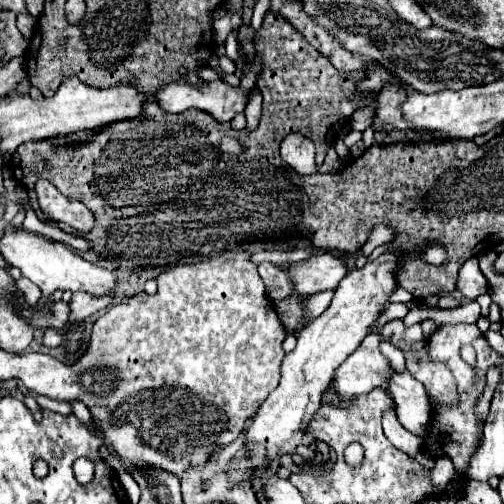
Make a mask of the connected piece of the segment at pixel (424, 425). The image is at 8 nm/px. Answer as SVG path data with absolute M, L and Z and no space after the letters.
M406 370L404 374L394 374L390 382L390 392L396 404L396 414L400 424L424 438L428 434L428 426L432 422L432 412L430 412L430 400L426 396L426 390L420 382L416 382L410 372Z

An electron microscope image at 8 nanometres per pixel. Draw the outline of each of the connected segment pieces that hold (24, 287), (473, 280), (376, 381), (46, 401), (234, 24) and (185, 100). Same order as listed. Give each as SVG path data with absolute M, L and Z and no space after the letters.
M20 278L20 280L16 280L16 286L24 292L24 298L26 298L26 302L28 304L32 304L32 306L36 306L38 302L40 302L40 298L42 298L42 294L40 294L40 288L36 286L36 284L32 284L28 278Z
M470 258L460 268L456 290L466 296L468 300L476 300L480 294L488 292L488 280L484 280L484 274L478 268L478 258Z
M368 334L360 348L336 370L332 386L340 396L368 394L374 388L388 392L388 376L394 370L380 352L380 340L380 334Z
M36 396L36 402L38 402L42 408L54 410L54 412L58 412L58 414L64 414L64 416L72 412L70 404L68 404L68 402L64 402L64 400L54 400L54 398L46 398L46 396Z
M227 13L226 16L216 20L212 25L216 43L224 43L229 33L236 30L236 28L240 28L240 26L242 26L242 16L235 13Z
M176 80L170 84L164 84L162 88L156 90L156 102L170 114L180 114L184 110L196 108L196 110L204 110L212 116L216 116L218 122L230 122L236 114L244 112L246 104L248 104L250 92L244 92L240 86L234 88L222 80L214 80L214 82L204 82L202 86L192 86L186 80Z

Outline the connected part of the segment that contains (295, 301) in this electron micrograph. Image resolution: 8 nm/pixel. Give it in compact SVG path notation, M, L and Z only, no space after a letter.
M290 296L286 300L278 300L274 306L276 306L276 314L280 316L280 322L284 324L284 330L288 334L294 334L294 330L300 324L306 324L304 300L300 296Z

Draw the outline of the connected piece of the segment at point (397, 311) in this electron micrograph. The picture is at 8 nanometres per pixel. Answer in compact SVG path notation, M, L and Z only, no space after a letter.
M391 303L384 311L384 314L380 316L378 322L370 328L370 333L378 333L387 322L394 319L403 319L407 313L408 308L404 303Z

